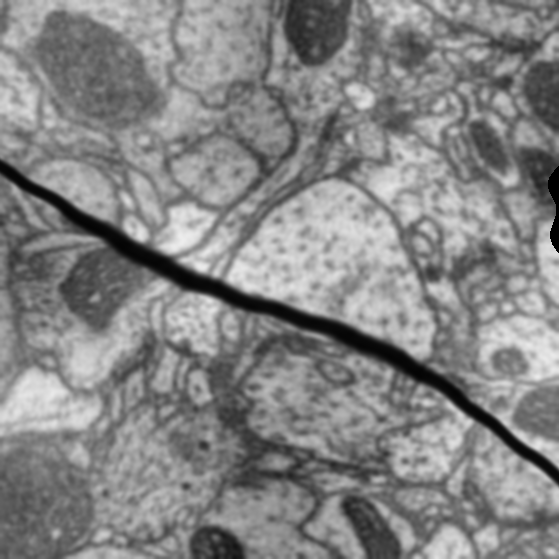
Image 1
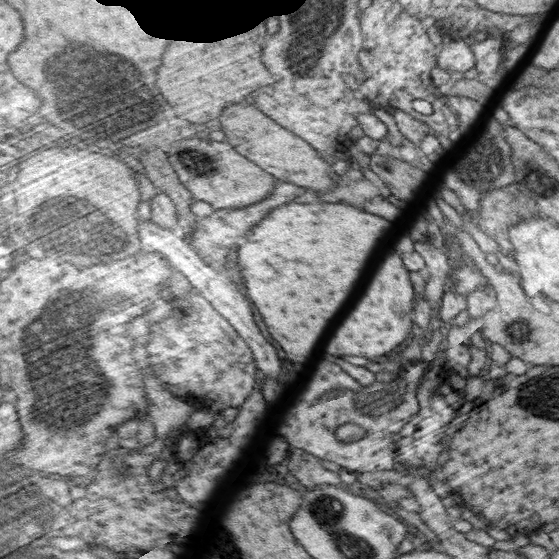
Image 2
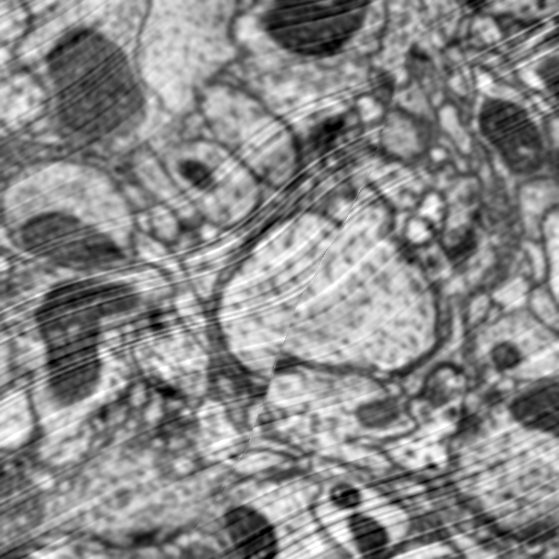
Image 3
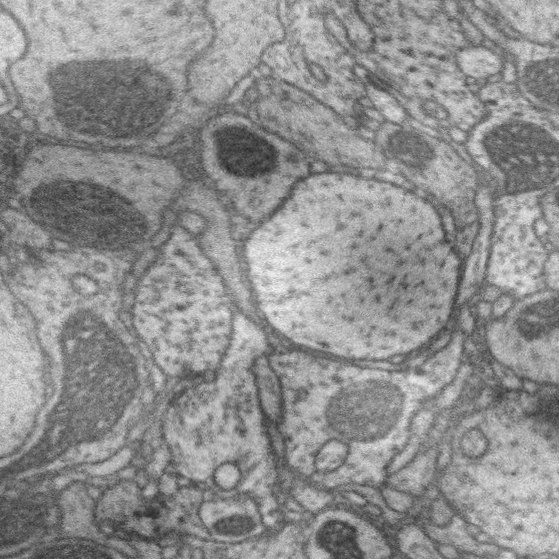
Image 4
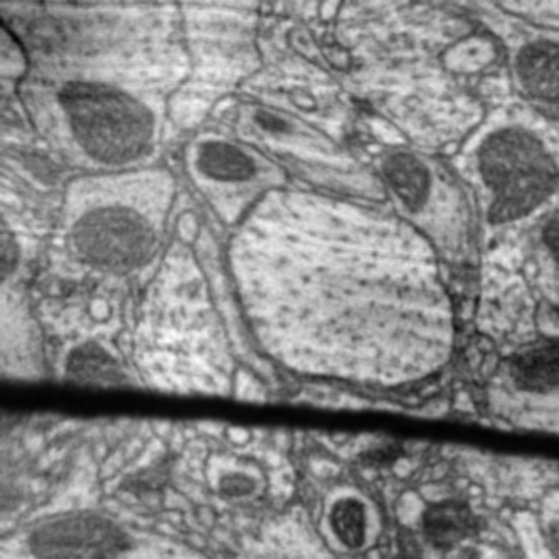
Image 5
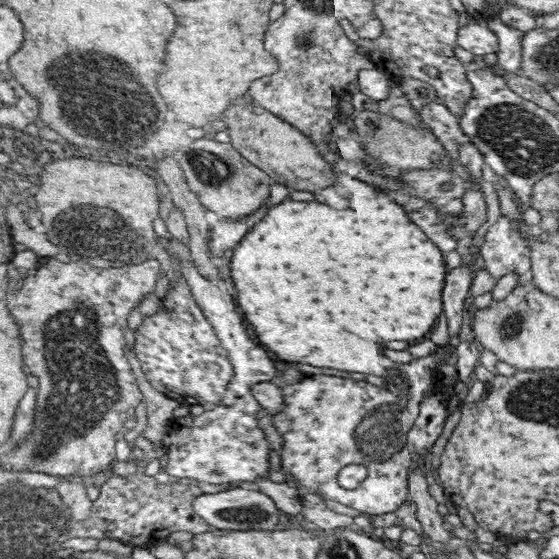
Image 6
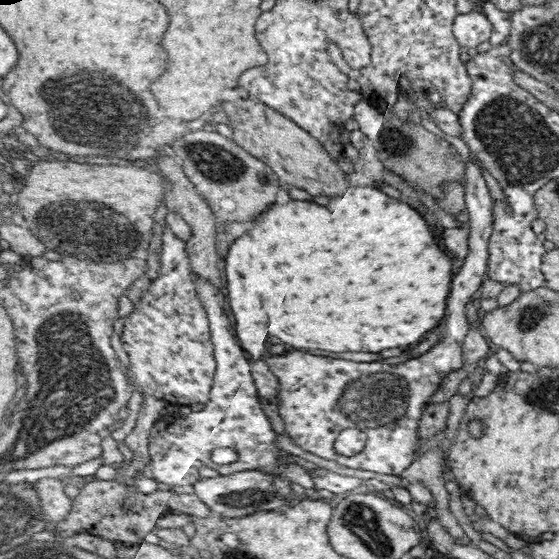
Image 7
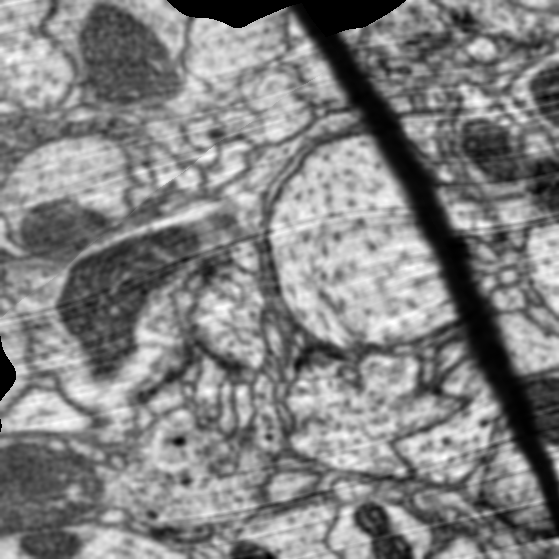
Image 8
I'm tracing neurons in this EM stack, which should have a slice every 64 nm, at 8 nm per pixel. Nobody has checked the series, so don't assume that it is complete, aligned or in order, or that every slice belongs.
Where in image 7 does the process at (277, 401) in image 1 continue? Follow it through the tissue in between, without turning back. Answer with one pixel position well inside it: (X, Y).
(321, 395)

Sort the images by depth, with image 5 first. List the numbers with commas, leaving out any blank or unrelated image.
5, 4, 7, 6, 2, 3, 8, 1

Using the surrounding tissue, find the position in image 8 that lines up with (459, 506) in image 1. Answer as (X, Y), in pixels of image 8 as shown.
(476, 511)

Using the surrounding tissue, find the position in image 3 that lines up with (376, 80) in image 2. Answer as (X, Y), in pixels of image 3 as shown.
(394, 67)

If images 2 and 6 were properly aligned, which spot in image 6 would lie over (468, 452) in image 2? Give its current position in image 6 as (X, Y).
(460, 457)

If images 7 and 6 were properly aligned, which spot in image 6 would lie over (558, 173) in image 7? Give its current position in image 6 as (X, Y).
(558, 169)

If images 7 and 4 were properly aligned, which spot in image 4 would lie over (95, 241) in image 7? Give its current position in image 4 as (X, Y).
(96, 227)

